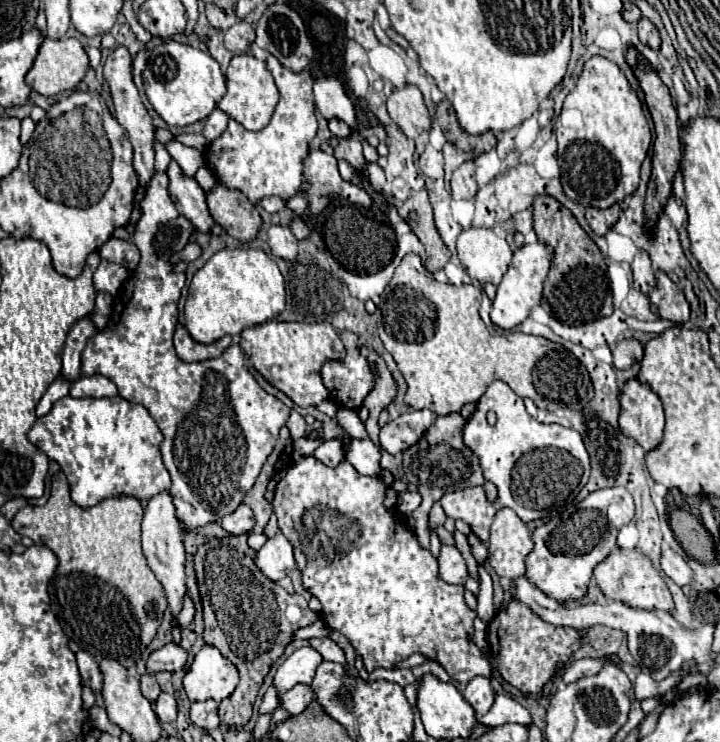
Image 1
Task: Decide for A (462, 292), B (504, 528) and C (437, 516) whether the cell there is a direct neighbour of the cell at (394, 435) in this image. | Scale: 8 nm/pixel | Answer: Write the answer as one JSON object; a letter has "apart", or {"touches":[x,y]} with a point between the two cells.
{"A":{"touches":[424,407]},"B":"apart","C":"apart"}

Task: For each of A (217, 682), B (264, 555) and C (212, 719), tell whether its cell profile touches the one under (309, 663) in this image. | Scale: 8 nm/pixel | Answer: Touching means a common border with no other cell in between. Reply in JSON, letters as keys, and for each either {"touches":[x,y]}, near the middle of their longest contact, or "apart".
{"A":"apart","B":"apart","C":"apart"}

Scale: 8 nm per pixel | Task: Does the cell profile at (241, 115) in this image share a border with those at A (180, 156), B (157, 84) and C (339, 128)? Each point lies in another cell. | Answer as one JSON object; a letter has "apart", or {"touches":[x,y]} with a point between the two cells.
{"A":"apart","B":{"touches":[226,89]},"C":"apart"}

